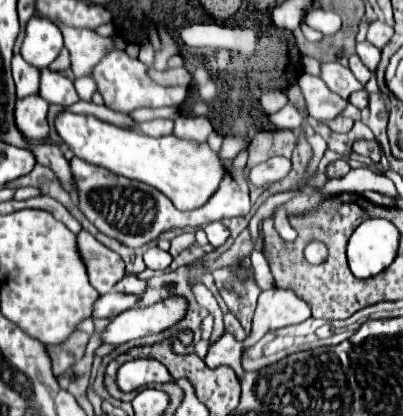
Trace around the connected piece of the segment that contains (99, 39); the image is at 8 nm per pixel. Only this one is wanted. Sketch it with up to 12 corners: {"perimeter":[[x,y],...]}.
{"perimeter":[[52,20],[66,42],[74,78],[90,76],[113,36]]}

